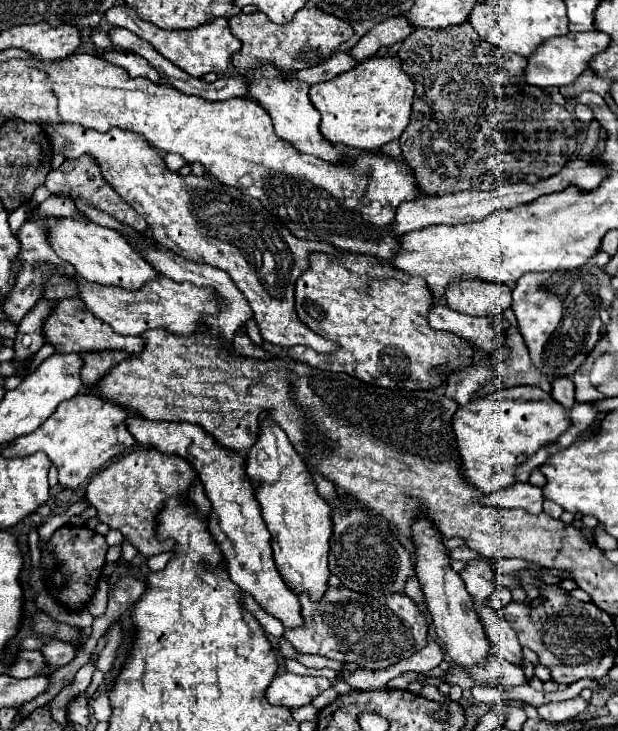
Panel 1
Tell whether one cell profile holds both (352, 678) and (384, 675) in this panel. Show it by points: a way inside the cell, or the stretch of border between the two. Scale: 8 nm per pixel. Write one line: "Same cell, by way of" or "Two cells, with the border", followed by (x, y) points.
Same cell, by way of (383, 676)

